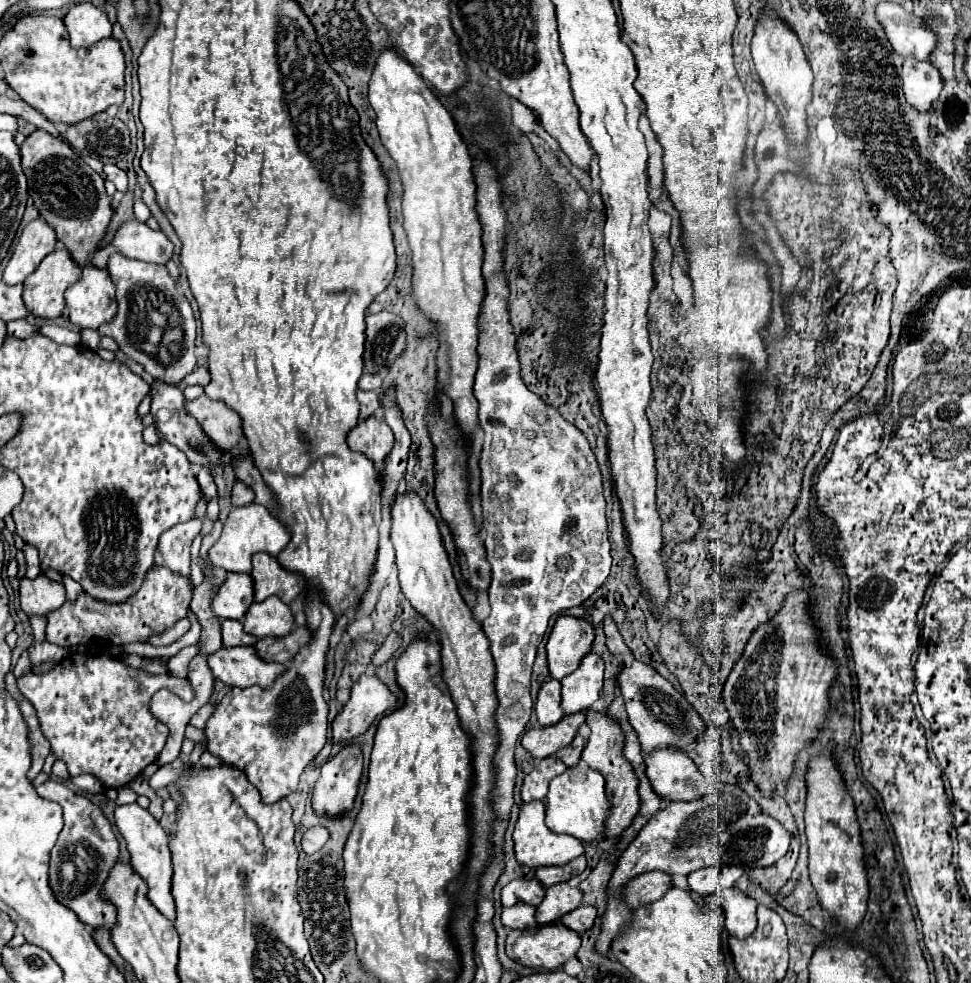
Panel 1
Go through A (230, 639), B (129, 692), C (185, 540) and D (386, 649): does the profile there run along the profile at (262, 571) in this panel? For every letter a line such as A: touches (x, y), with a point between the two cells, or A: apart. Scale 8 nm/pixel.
A: apart
B: apart
C: apart
D: apart

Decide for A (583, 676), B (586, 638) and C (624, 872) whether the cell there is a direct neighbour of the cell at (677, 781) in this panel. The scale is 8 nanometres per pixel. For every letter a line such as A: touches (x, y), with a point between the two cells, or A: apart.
A: apart
B: apart
C: touches (690, 800)

